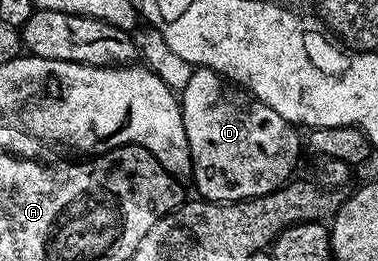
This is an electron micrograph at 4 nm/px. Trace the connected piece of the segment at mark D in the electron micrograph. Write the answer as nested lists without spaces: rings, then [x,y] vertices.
[[[199,67],[194,70],[193,76],[187,83],[186,87],[179,91],[179,102],[181,104],[181,116],[183,117],[183,125],[187,133],[187,141],[191,149],[191,161],[193,162],[193,178],[192,186],[197,186],[197,191],[202,200],[211,203],[235,203],[246,199],[256,199],[258,195],[269,195],[278,187],[282,186],[290,178],[289,175],[293,171],[293,166],[297,163],[297,158],[301,155],[301,147],[303,151],[303,139],[297,136],[298,128],[294,124],[289,123],[281,116],[279,111],[271,109],[263,101],[254,99],[252,95],[241,90],[240,87],[229,82],[228,79],[221,78],[211,69]]]

